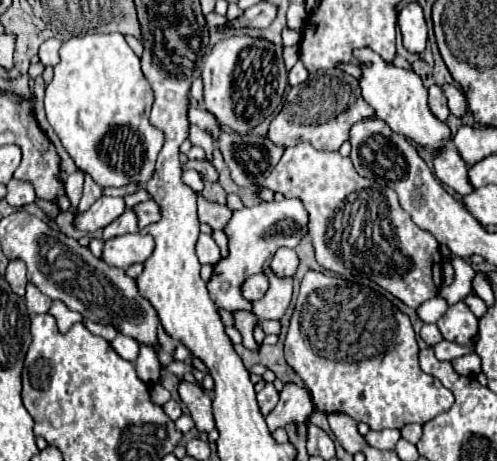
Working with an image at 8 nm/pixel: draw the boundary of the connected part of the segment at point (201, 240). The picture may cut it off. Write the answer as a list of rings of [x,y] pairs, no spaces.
[[[200,233],[198,235],[198,241],[196,241],[196,255],[198,255],[198,261],[204,265],[214,265],[218,259],[220,259],[220,247],[216,245],[216,241],[206,235],[206,233]]]

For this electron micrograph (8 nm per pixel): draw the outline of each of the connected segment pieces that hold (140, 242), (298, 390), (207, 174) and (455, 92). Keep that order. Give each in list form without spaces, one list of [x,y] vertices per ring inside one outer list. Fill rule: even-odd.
[[[120,235],[104,243],[102,259],[110,267],[126,269],[132,263],[144,263],[154,251],[154,239],[150,235]]]
[[[294,383],[284,385],[284,389],[280,391],[278,405],[266,417],[270,433],[274,433],[280,427],[286,427],[288,423],[306,421],[308,415],[312,413],[312,409],[314,409],[312,399],[310,399],[310,395],[308,395],[308,391],[304,387],[298,387]]]
[[[188,161],[188,163],[182,165],[182,169],[184,169],[184,171],[186,171],[186,169],[196,169],[204,179],[208,179],[208,181],[218,181],[218,173],[216,173],[216,169],[212,167],[212,163],[208,163],[208,161]]]
[[[444,85],[442,89],[444,89],[444,95],[448,99],[450,113],[456,115],[456,117],[464,117],[466,115],[466,97],[464,97],[464,93],[454,85]]]

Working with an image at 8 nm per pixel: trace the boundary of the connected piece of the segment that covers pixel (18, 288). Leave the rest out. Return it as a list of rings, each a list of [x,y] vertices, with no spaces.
[[[12,259],[8,263],[8,267],[6,267],[6,281],[14,289],[14,293],[18,293],[20,297],[24,295],[24,287],[26,287],[28,279],[26,279],[26,265],[24,265],[22,259]]]

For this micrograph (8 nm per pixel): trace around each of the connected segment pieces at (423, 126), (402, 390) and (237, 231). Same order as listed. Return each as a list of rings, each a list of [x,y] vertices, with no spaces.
[[[370,47],[354,49],[354,57],[360,63],[358,83],[362,89],[362,97],[376,111],[378,119],[386,121],[394,133],[410,137],[412,141],[428,147],[430,151],[436,151],[442,145],[446,145],[450,129],[442,121],[438,121],[434,113],[428,109],[428,91],[416,71],[396,67],[394,63],[386,63]]]
[[[314,269],[304,275],[284,341],[284,357],[286,363],[302,377],[322,413],[348,413],[356,421],[368,423],[372,431],[380,431],[386,427],[402,429],[406,423],[424,425],[452,407],[452,391],[418,367],[418,343],[414,329],[408,315],[404,315],[398,307],[394,315],[394,307],[396,305],[392,305],[384,295],[372,291],[370,287],[350,283],[338,275],[324,275]]]
[[[298,199],[270,201],[250,209],[244,207],[244,209],[232,211],[232,217],[224,227],[224,233],[228,237],[228,255],[214,265],[212,277],[206,283],[206,289],[212,301],[216,303],[216,307],[228,309],[228,311],[254,313],[252,301],[248,301],[242,295],[244,281],[256,273],[264,273],[270,267],[270,261],[280,247],[296,247],[298,241],[306,237],[306,221],[308,221],[306,209]]]

